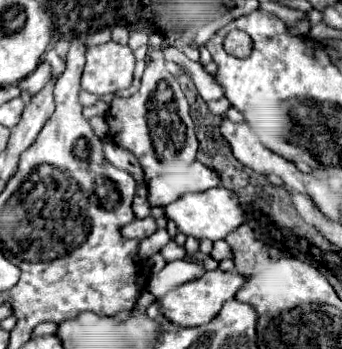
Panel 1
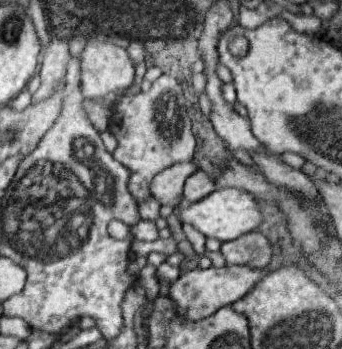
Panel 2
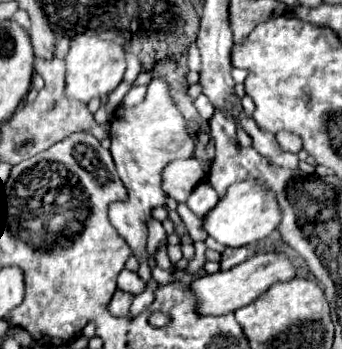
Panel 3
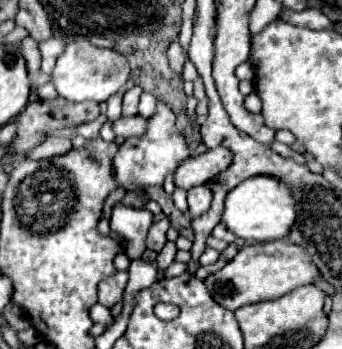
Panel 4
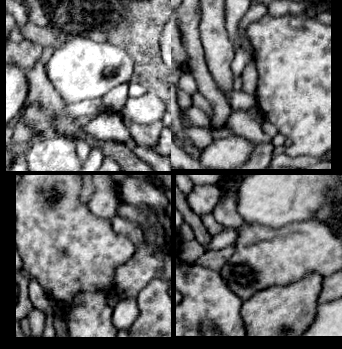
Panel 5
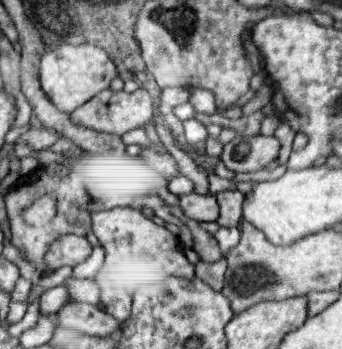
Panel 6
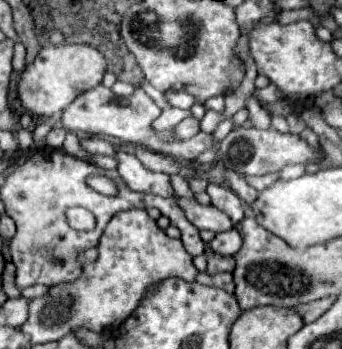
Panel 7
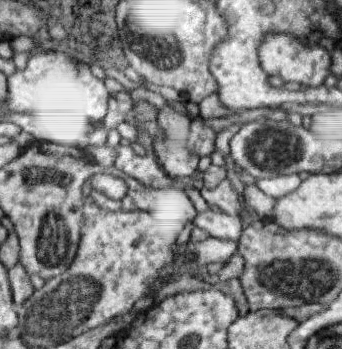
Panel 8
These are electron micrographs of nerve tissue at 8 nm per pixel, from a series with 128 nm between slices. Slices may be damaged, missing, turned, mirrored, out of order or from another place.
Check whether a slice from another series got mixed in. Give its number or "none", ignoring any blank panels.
none

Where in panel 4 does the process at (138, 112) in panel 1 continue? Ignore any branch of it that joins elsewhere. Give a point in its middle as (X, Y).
(144, 162)

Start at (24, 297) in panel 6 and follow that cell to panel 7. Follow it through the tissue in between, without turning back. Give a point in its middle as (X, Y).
(45, 250)

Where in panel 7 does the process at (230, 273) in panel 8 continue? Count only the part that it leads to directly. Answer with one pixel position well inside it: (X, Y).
(215, 264)

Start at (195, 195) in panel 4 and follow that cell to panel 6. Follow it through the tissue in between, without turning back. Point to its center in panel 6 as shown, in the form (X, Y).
(204, 207)

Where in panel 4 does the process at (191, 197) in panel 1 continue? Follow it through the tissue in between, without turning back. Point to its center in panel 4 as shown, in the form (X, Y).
(262, 208)

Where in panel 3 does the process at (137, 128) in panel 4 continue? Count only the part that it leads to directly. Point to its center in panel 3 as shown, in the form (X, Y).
(35, 127)

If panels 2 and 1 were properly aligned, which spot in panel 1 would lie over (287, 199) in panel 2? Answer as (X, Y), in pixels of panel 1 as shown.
(286, 202)

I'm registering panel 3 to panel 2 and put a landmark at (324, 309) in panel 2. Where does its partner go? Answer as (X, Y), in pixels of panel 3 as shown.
(325, 310)

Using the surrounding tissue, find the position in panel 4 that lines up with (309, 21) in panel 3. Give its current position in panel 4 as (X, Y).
(309, 27)

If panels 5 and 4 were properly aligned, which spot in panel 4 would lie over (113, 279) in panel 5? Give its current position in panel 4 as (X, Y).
(98, 291)

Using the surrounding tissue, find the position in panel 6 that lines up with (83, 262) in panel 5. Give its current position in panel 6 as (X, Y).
(69, 272)

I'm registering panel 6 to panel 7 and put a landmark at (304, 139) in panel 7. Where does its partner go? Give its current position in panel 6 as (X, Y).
(302, 135)

